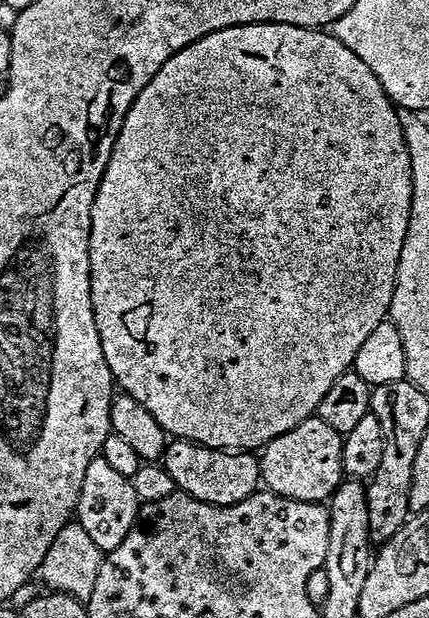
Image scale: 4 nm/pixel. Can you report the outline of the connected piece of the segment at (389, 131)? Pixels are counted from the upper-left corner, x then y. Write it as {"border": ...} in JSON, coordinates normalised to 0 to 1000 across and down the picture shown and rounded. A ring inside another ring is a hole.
{"border":[[[611,37],[608,40],[548,40],[499,50],[415,83],[378,108],[368,108],[368,121],[322,147],[303,180],[294,180],[294,193],[266,225],[266,238],[256,244],[256,257],[247,264],[247,277],[228,296],[228,309],[219,316],[219,335],[210,348],[210,484],[219,497],[219,523],[228,523],[228,545],[238,549],[238,571],[247,574],[247,587],[261,602],[263,618],[287,634],[301,636],[368,684],[394,709],[422,714],[448,714],[457,720],[478,720],[492,727],[529,727],[534,730],[606,730],[648,704],[695,691],[716,675],[744,663],[760,633],[788,613],[788,607],[821,597],[825,574],[834,574],[834,561],[904,513],[904,498],[918,477],[918,458],[928,439],[928,419],[937,413],[937,393],[946,393],[946,367],[956,361],[956,328],[960,327],[960,296],[956,293],[956,244],[946,244],[946,231],[937,225],[937,199],[932,186],[914,162],[900,154],[890,134],[881,134],[881,121],[807,76],[769,50],[753,45],[716,47],[667,37]]]}

